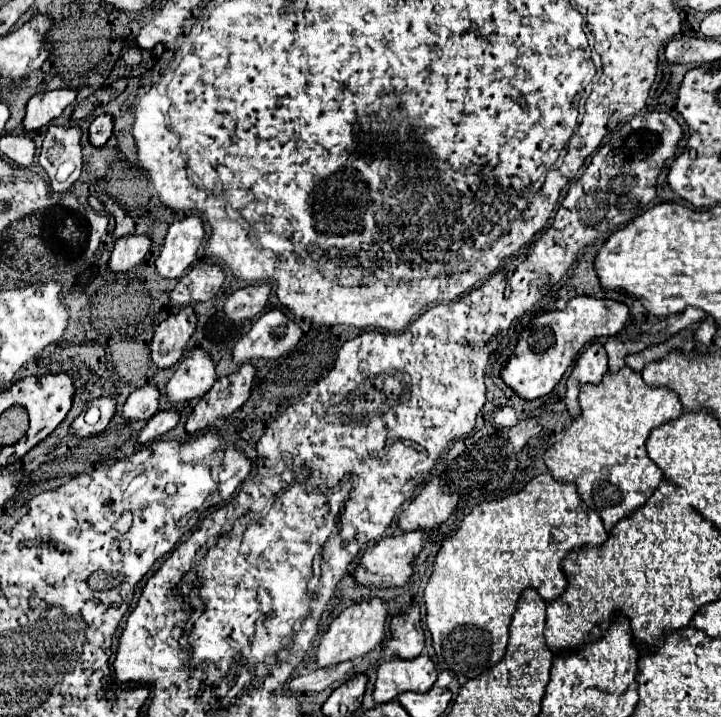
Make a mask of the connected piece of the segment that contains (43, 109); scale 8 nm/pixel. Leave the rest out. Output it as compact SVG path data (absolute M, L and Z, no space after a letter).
M56 89L56 91L44 91L34 95L28 101L26 117L24 117L24 129L26 131L36 131L56 117L76 99L76 89Z

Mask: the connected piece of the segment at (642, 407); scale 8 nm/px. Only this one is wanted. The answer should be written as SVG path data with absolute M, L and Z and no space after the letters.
M624 365L618 373L606 373L598 385L586 385L580 393L582 413L572 421L564 439L554 443L544 461L558 481L576 485L580 499L594 509L610 531L620 519L640 509L662 479L662 469L648 457L646 439L654 427L682 415L682 403L672 389L650 387Z

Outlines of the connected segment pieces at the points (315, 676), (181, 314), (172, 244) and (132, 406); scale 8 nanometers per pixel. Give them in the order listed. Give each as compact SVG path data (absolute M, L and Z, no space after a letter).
M344 661L344 663L332 665L332 667L322 667L322 669L310 671L306 675L294 677L288 683L288 691L290 693L318 693L318 691L324 691L332 683L342 681L350 669L352 669L352 663Z
M192 305L182 307L180 311L166 317L154 333L152 339L152 361L160 369L168 369L182 357L186 343L190 341L196 329L196 313Z
M198 215L184 217L170 225L164 239L160 257L156 259L156 269L162 277L180 277L194 261L204 239L204 223Z
M146 383L130 393L124 403L124 419L126 421L148 421L158 411L160 391L158 385Z

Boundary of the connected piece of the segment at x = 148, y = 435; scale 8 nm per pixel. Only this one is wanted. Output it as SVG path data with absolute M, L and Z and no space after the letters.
M174 407L172 409L162 409L146 423L146 427L138 435L138 441L142 445L148 443L148 441L154 441L160 435L168 433L170 429L174 429L178 425L178 421L180 421L180 411L178 409L174 409Z

